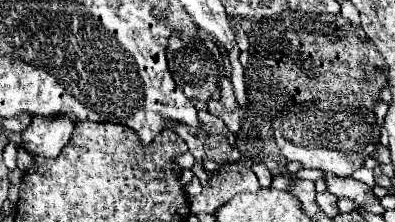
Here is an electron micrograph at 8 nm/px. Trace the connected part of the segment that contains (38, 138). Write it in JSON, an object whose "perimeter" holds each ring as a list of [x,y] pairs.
{"perimeter":[[[35,116],[21,134],[21,148],[33,156],[57,158],[63,146],[71,140],[73,122],[67,118],[41,118]]]}

